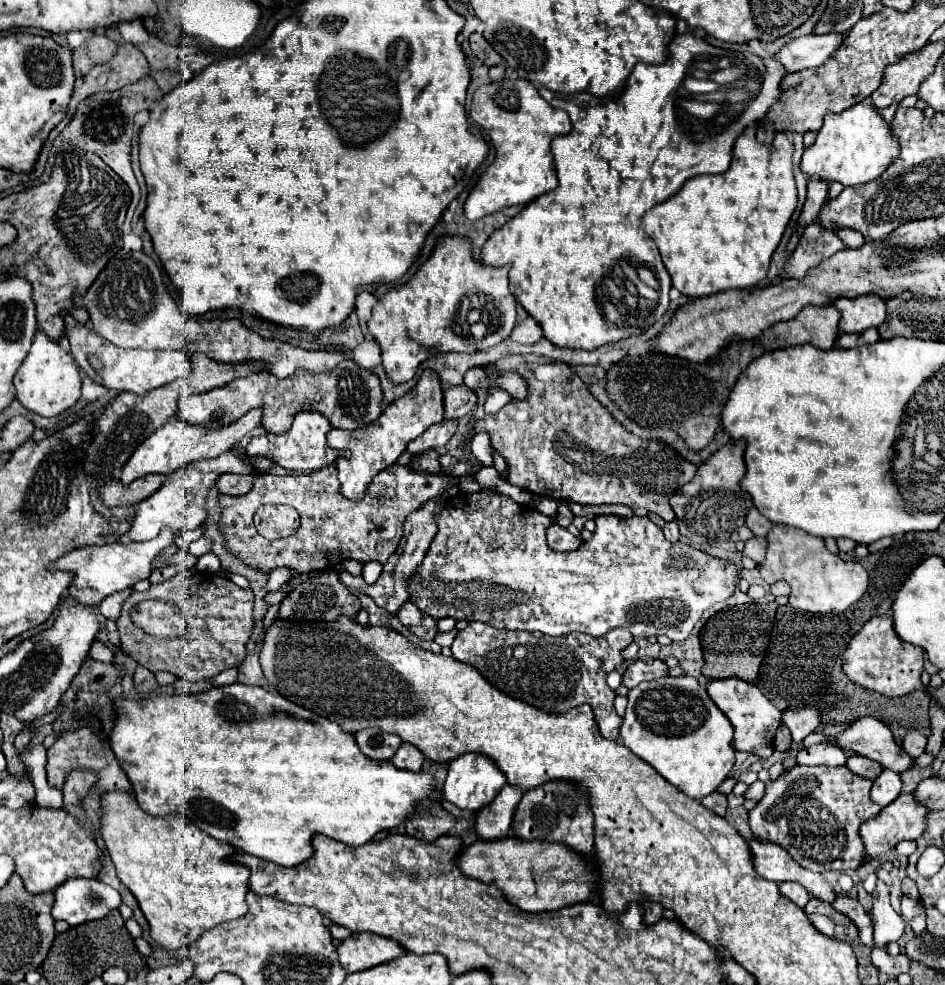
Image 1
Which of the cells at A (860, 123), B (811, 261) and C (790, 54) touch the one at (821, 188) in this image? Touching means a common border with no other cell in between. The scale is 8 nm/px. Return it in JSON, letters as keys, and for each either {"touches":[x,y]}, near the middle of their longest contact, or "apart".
{"A":{"touches":[820,179]},"B":{"touches":[808,224]},"C":"apart"}

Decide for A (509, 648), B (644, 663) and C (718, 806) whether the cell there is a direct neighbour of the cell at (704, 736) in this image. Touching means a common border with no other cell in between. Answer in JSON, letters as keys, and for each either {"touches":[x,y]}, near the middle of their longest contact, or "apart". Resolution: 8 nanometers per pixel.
{"A":{"touches":[620,728]},"B":{"touches":[649,680]},"C":{"touches":[708,794]}}

